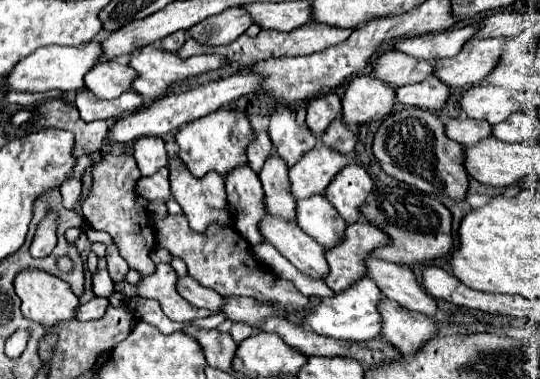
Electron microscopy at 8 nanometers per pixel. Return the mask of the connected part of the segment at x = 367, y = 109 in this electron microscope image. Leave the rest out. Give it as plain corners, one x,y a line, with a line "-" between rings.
355,77
343,95
343,121
357,127
369,121
379,121
391,115
397,101
395,87
371,77

